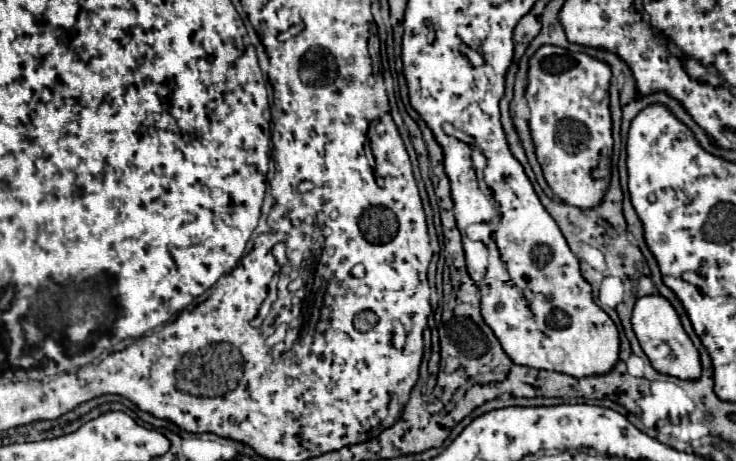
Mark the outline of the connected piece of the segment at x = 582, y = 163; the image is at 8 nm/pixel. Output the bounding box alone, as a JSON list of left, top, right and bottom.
[527,46,613,208]

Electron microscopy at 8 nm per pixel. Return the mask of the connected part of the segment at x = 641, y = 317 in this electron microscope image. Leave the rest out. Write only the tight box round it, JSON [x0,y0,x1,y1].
[633,294,701,380]

